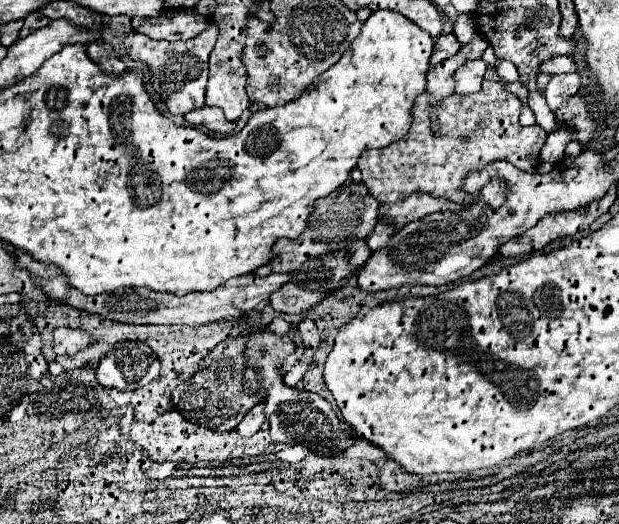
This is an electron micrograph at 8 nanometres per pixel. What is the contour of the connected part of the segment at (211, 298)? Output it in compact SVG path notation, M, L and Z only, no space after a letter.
M17 249L17 263L23 269L31 271L31 277L41 285L41 289L57 301L63 301L71 307L83 309L87 313L95 313L101 315L105 319L111 321L119 321L119 323L135 323L135 325L209 325L221 319L231 319L237 317L249 309L257 309L259 305L269 303L269 295L277 289L281 289L281 285L289 283L293 273L271 273L267 277L255 277L255 275L241 275L241 277L233 277L227 283L223 283L221 287L213 289L213 291L193 291L187 295L175 295L175 293L161 293L161 291L153 291L153 289L117 289L117 293L99 293L99 295L83 295L79 289L73 289L61 271L53 269L53 265L45 265L35 261L29 253Z

